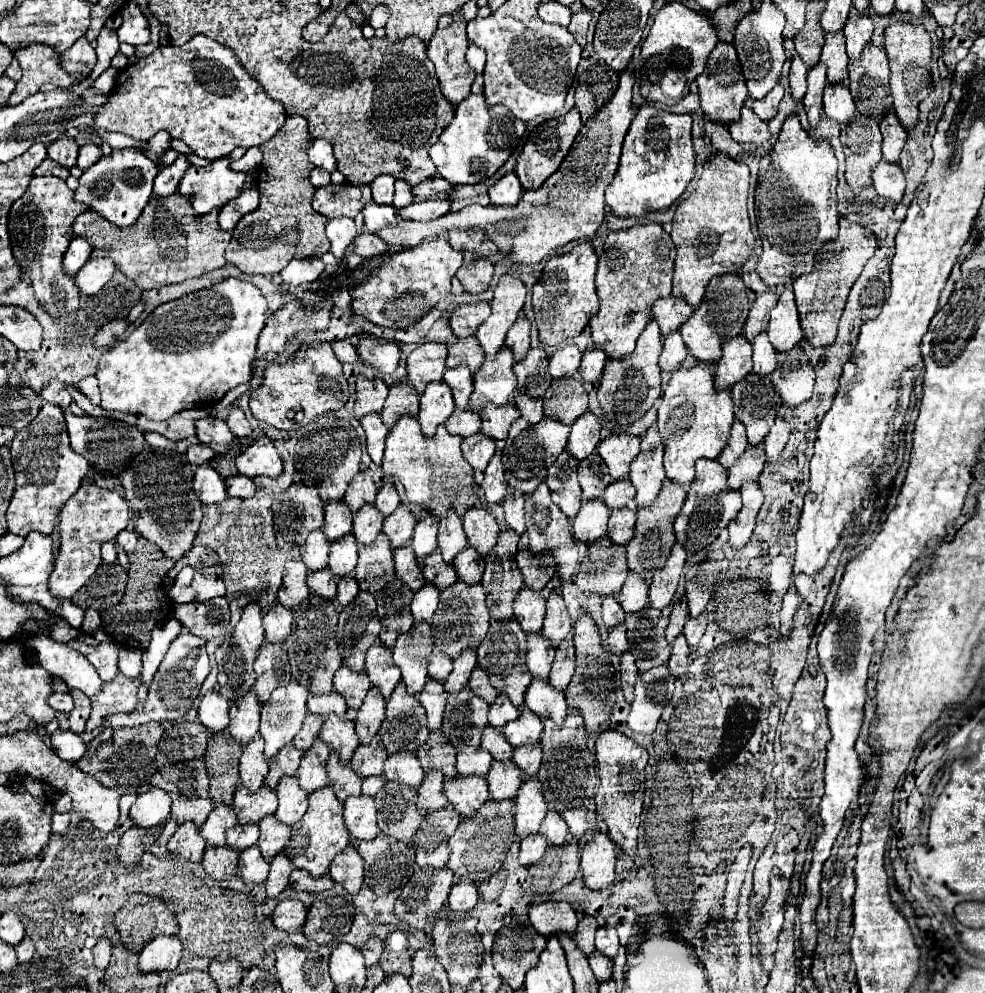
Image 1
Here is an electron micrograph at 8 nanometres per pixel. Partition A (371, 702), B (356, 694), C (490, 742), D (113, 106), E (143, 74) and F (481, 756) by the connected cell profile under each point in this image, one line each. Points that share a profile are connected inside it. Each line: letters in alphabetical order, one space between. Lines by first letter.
A
B
C
D E
F

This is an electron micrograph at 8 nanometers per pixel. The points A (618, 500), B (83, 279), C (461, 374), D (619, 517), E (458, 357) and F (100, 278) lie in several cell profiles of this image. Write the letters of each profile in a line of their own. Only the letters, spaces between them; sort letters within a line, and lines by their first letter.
A
B F
C
D
E

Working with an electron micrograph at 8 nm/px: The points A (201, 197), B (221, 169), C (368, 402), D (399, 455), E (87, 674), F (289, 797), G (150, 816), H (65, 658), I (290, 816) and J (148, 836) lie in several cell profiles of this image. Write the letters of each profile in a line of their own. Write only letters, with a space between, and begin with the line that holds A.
A B
C
D
E H
F I
G
J

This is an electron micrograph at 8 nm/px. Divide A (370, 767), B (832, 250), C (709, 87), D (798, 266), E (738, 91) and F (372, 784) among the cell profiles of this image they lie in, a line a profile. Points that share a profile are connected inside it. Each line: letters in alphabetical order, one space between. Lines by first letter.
A
B
C E
D
F

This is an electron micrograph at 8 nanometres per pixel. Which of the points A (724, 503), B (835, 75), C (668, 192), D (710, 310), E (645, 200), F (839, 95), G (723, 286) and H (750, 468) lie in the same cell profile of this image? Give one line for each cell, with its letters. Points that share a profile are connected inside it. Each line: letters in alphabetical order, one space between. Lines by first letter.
A
B
C E
D G
F
H

